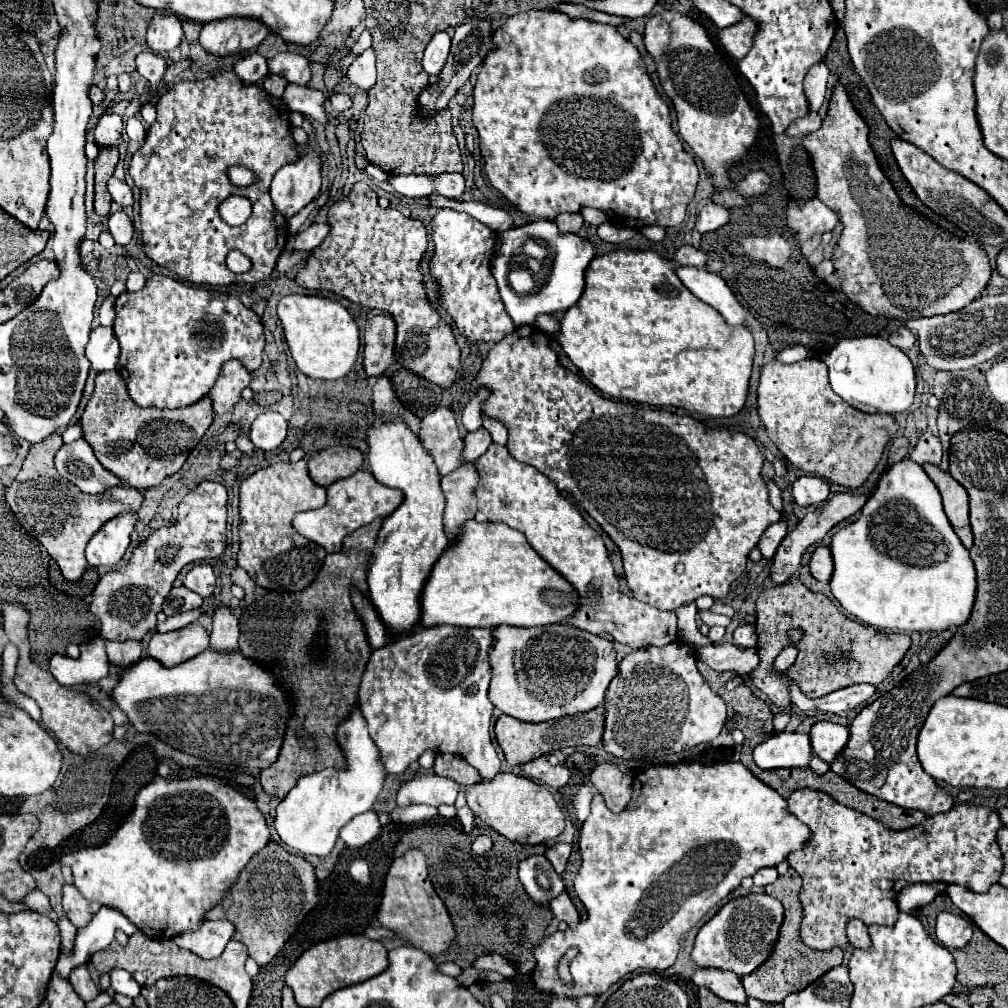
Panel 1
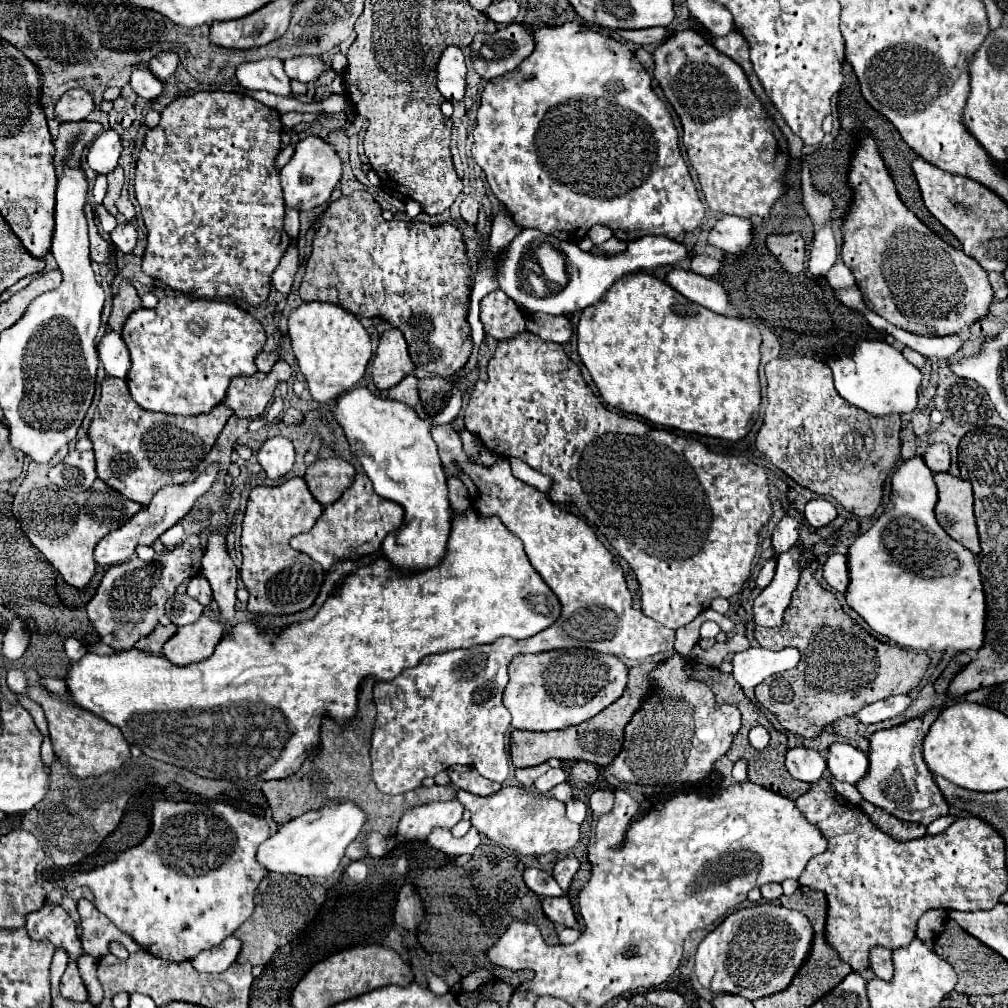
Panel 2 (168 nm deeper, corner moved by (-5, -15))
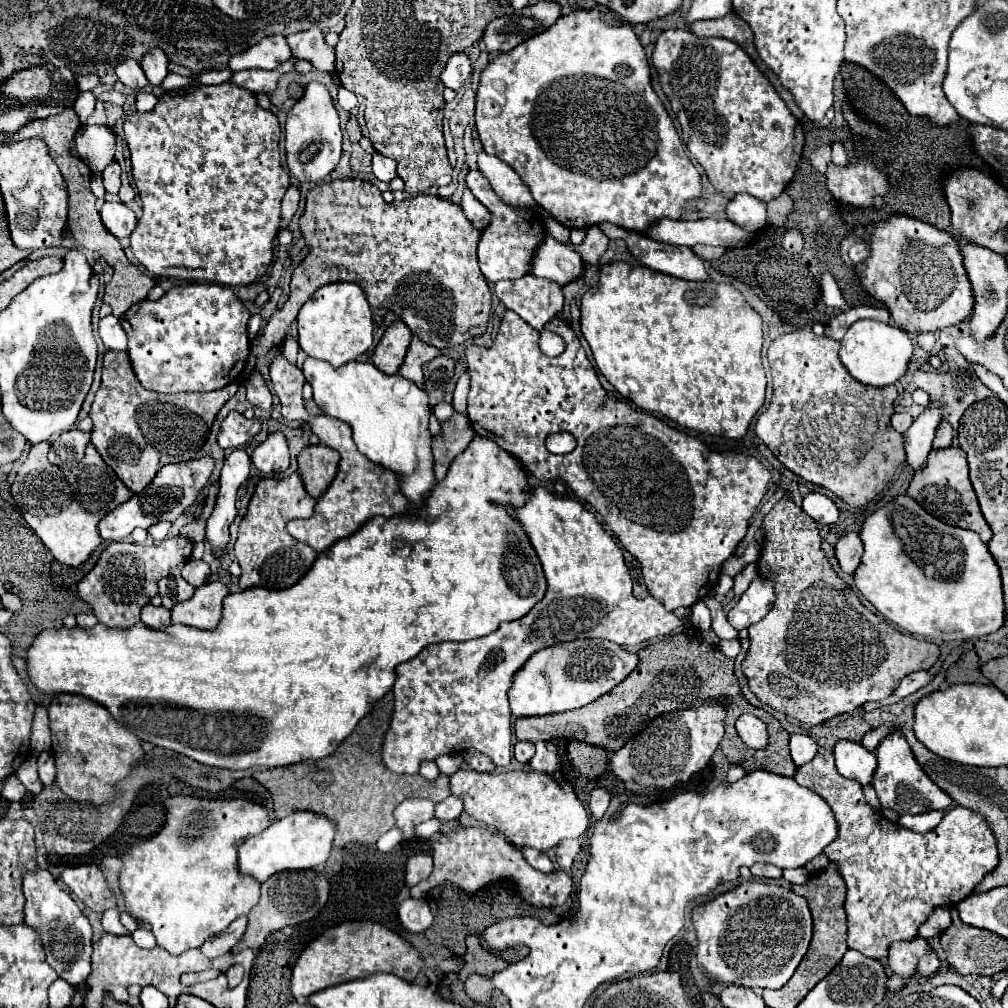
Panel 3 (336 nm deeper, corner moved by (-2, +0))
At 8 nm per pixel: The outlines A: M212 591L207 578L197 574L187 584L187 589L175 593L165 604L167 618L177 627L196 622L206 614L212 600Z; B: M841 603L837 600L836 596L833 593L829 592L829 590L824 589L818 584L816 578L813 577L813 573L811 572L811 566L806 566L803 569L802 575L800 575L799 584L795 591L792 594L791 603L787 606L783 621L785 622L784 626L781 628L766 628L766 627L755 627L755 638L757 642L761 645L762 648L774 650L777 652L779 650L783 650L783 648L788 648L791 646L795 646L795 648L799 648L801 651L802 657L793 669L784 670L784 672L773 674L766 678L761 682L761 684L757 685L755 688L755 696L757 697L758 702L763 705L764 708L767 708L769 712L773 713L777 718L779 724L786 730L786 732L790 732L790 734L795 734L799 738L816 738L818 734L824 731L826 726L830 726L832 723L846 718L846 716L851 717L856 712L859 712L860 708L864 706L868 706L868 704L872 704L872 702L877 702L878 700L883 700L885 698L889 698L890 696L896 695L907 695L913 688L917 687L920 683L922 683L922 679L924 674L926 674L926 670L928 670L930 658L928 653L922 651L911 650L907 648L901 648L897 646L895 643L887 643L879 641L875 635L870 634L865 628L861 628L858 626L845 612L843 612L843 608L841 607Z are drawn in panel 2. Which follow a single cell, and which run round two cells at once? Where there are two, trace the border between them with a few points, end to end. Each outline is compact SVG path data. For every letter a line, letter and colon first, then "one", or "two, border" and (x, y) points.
A: two, border (185, 590), (186, 593), (206, 608)
B: one

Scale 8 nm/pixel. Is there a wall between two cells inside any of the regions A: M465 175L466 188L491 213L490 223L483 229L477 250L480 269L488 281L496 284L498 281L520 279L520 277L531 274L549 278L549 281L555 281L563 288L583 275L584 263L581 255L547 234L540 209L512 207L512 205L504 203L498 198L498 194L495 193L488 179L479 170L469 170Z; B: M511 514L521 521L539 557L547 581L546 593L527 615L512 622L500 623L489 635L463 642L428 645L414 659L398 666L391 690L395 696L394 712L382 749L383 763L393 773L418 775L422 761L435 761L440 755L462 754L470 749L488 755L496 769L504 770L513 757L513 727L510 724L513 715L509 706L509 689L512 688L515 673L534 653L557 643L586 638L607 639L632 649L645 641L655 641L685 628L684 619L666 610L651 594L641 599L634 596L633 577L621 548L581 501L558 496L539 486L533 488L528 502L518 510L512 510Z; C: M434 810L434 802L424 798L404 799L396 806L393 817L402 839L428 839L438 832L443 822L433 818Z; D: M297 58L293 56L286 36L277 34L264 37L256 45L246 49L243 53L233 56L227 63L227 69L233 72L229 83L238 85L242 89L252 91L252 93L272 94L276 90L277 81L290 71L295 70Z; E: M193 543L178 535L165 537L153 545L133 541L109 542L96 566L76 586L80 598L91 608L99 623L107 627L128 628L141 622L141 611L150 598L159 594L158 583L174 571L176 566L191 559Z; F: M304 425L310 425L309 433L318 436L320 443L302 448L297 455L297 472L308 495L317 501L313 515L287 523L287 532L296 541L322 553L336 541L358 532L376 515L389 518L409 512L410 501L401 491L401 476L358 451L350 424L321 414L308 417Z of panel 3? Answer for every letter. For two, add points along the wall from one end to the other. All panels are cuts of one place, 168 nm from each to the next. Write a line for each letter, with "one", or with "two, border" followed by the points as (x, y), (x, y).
A: two, border (548, 235), (538, 245), (534, 253), (531, 273)
B: one
C: two, border (432, 818), (420, 822), (414, 828), (416, 836)
D: two, border (293, 56), (271, 70), (249, 68), (233, 72)
E: one
F: two, border (320, 443), (332, 448), (338, 454), (339, 461), (335, 475), (317, 500)

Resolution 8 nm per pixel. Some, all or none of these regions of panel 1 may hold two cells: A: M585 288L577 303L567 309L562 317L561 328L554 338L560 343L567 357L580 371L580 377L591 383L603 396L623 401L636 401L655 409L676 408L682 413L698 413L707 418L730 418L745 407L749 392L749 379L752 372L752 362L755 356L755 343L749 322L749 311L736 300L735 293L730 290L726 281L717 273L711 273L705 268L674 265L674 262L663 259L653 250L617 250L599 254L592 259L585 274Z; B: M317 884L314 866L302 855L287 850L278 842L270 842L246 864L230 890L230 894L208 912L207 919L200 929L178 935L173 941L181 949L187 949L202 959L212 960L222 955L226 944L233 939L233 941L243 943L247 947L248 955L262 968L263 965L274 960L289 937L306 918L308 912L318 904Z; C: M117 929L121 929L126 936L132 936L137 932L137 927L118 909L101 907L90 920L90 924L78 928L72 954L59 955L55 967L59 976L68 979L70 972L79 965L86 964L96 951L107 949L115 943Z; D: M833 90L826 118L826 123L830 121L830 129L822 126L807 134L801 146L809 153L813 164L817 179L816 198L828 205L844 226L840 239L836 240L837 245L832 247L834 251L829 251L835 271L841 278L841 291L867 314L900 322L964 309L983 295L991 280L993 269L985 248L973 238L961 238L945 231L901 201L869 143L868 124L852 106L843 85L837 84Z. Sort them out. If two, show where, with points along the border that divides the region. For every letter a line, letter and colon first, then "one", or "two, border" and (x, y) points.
A: two, border (676, 266), (674, 270), (679, 280), (693, 294), (709, 304), (728, 323), (748, 325)
B: two, border (207, 919), (226, 919), (234, 928), (232, 938)
C: one
D: one

